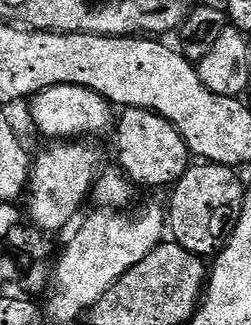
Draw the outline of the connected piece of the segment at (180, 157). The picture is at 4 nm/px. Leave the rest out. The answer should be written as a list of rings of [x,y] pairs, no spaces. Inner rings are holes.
[[[130,107],[121,115],[124,116],[121,119],[119,116],[114,127],[116,155],[120,158],[119,170],[123,171],[137,188],[171,188],[188,172],[190,166],[190,152],[178,129],[174,129],[174,125],[170,125],[170,121],[162,118],[157,111]]]

